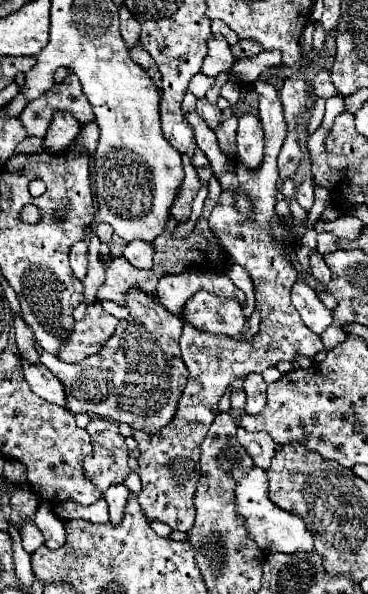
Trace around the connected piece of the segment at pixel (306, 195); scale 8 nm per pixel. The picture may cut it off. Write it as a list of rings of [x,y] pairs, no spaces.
[[[305,179],[301,185],[299,185],[299,189],[297,189],[297,193],[295,193],[295,199],[297,199],[297,203],[303,207],[303,209],[311,209],[311,205],[313,205],[313,191],[315,191],[315,187],[317,187],[317,183],[313,181],[313,179]]]

